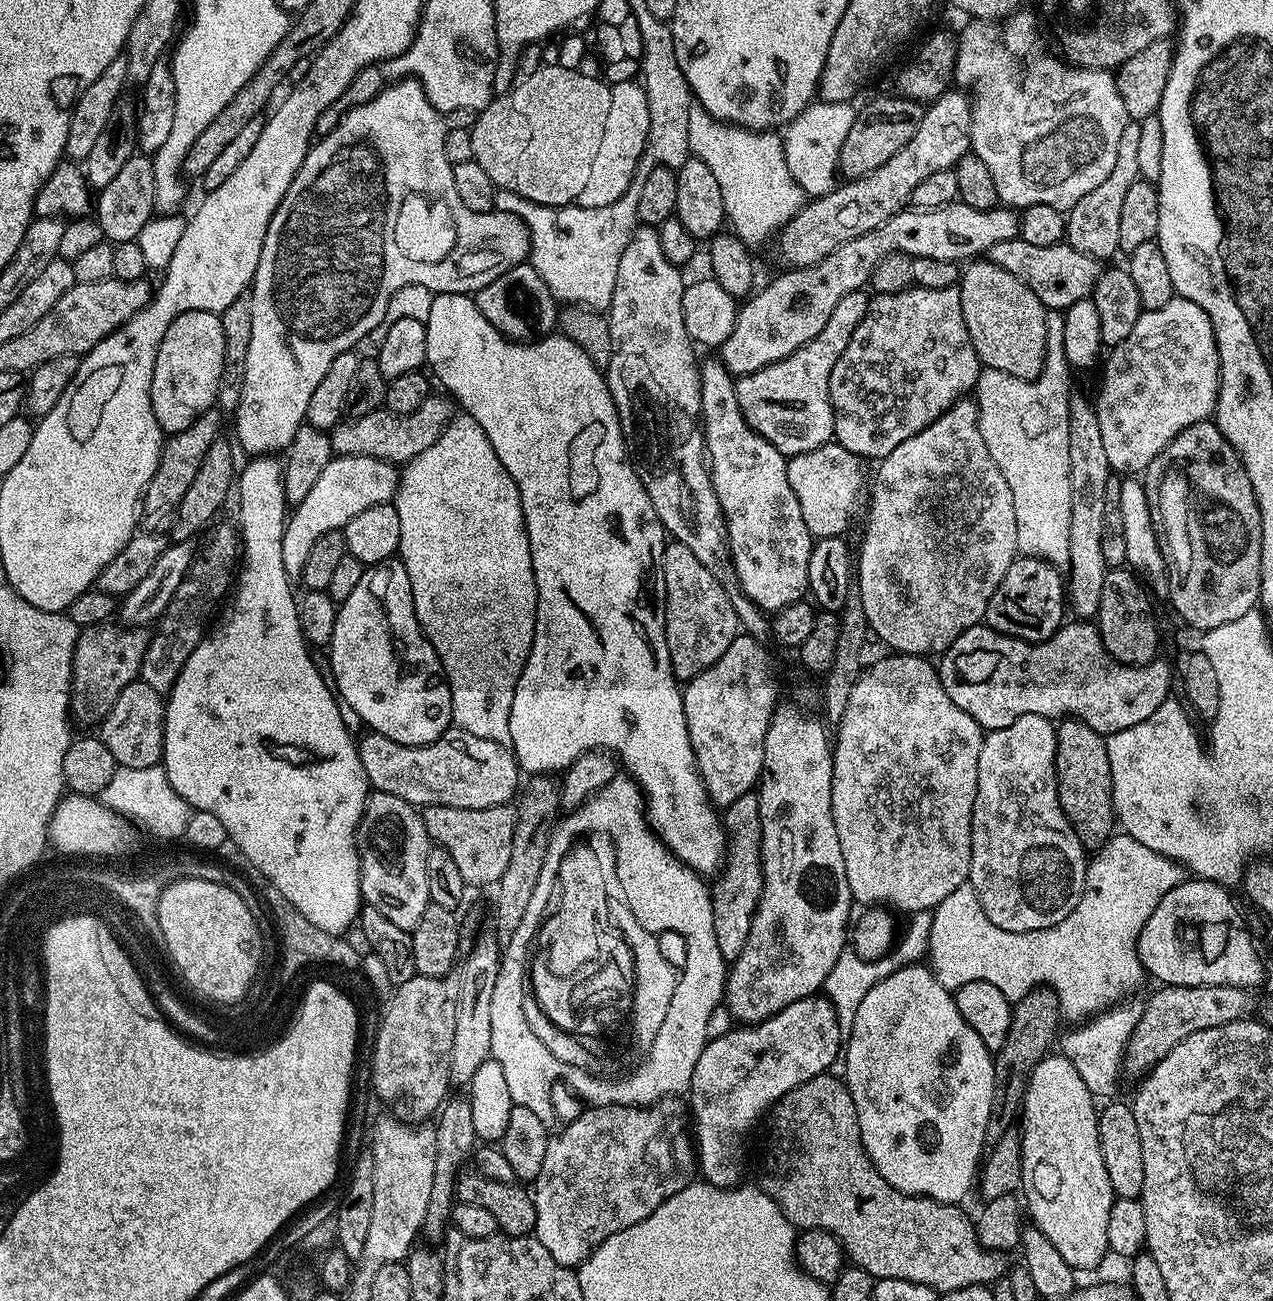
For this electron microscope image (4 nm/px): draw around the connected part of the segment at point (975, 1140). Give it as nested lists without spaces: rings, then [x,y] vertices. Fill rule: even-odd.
[[[912,963],[900,968],[888,977],[882,978],[872,990],[867,991],[862,1004],[858,1006],[853,1029],[850,1030],[842,1055],[846,1064],[846,1074],[842,1079],[848,1085],[850,1098],[854,1098],[854,1110],[858,1114],[858,1130],[862,1138],[862,1146],[872,1160],[873,1166],[878,1170],[878,1174],[882,1174],[882,1178],[886,1178],[886,1182],[890,1182],[894,1190],[903,1192],[906,1196],[928,1196],[940,1204],[960,1204],[963,1196],[971,1188],[973,1191],[974,1181],[978,1176],[978,1165],[986,1148],[984,1139],[986,1122],[990,1122],[990,1106],[994,1102],[994,1066],[992,1065],[994,1056],[988,1051],[988,1047],[984,1045],[978,1033],[966,1022],[966,1018],[962,1018],[956,1005],[955,995],[949,989],[943,988],[931,967],[923,963]]]

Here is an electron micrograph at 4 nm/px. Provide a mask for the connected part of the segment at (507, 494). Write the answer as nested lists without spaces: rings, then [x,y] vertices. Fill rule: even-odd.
[[[460,414],[457,420],[456,417],[449,419],[443,434],[436,439],[434,446],[426,446],[422,454],[418,454],[399,469],[394,503],[398,510],[400,527],[398,559],[406,566],[406,578],[410,578],[410,590],[420,629],[424,632],[424,637],[434,646],[440,665],[444,667],[444,676],[448,679],[452,699],[452,724],[466,734],[474,734],[474,738],[490,738],[490,742],[508,746],[510,745],[508,719],[514,698],[514,686],[526,666],[528,651],[534,642],[536,625],[536,583],[530,562],[530,538],[526,534],[518,486],[514,478],[510,478],[506,466],[498,462],[498,454],[494,454],[494,446],[490,446],[490,438],[486,438],[482,426],[478,426],[478,422],[474,422],[471,416]]]

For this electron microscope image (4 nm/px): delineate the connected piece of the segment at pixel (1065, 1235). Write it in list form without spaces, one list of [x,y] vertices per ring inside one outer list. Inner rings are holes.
[[[1049,1054],[1037,1062],[1024,1091],[1018,1131],[1022,1150],[1020,1188],[1027,1215],[1032,1215],[1031,1223],[1050,1238],[1058,1254],[1077,1273],[1098,1267],[1110,1252],[1106,1226],[1114,1197],[1098,1140],[1098,1104],[1086,1090],[1086,1082],[1078,1078],[1074,1062],[1062,1054]]]

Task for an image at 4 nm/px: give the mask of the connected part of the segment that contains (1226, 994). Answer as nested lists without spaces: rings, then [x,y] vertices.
[[[1203,984],[1187,988],[1186,986],[1157,987],[1157,992],[1140,1010],[1138,1026],[1134,1026],[1134,1034],[1128,1039],[1124,1051],[1123,1071],[1135,1078],[1143,1077],[1158,1061],[1166,1058],[1182,1038],[1194,1034],[1198,1030],[1210,1030],[1210,1026],[1226,1026],[1226,1022],[1247,1020],[1254,1012],[1253,993],[1247,988],[1226,986],[1225,984]]]

